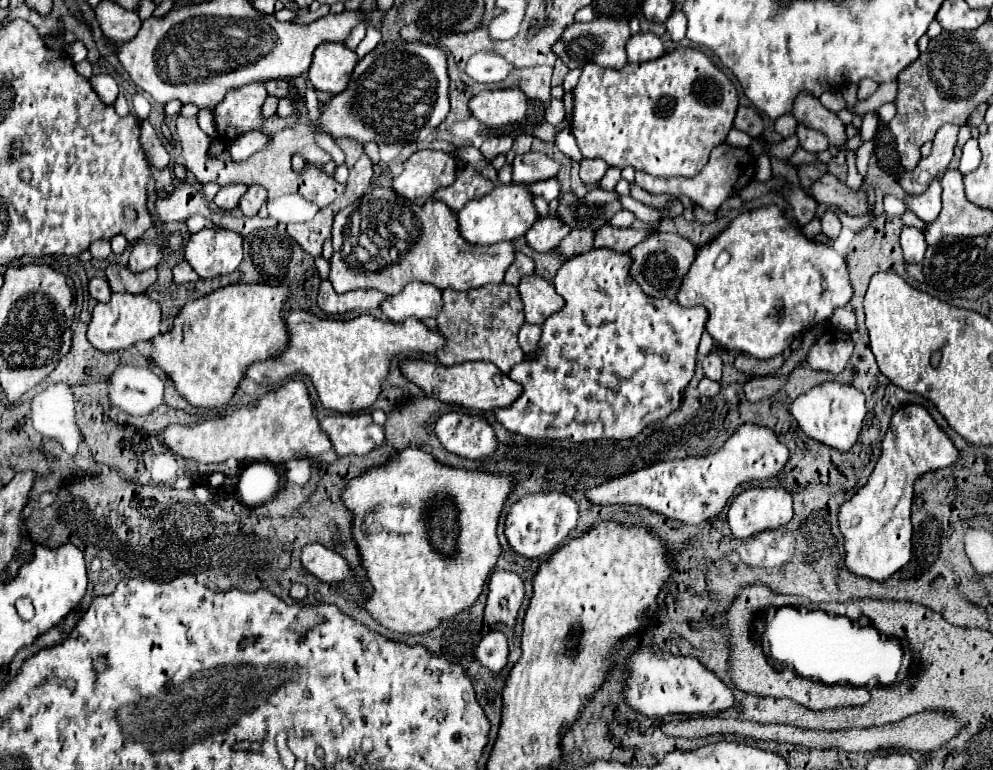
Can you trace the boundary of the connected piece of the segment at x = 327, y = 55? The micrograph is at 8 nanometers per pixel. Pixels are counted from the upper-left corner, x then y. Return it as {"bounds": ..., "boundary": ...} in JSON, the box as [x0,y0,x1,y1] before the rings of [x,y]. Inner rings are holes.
{"bounds":[310,44,356,94],"boundary":[[[320,44],[310,64],[310,82],[316,90],[338,94],[346,88],[356,62],[356,52],[348,50],[344,44]]]}

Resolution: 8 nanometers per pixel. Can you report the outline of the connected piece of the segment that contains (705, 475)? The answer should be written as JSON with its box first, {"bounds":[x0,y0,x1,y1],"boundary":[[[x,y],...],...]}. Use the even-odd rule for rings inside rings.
{"bounds":[586,424,788,524],"boundary":[[[744,424],[716,454],[656,462],[620,478],[612,478],[600,486],[586,488],[586,496],[594,504],[636,504],[686,524],[700,524],[716,516],[730,502],[736,486],[750,480],[764,482],[776,478],[786,462],[788,448],[780,444],[772,430]]]}

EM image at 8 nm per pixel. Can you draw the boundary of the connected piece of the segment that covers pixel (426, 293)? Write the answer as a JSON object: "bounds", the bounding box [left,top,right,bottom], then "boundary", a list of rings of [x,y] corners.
{"bounds":[380,282,442,322],"boundary":[[[424,282],[406,284],[396,296],[386,296],[380,310],[394,322],[404,322],[406,318],[434,318],[442,310],[442,292]]]}

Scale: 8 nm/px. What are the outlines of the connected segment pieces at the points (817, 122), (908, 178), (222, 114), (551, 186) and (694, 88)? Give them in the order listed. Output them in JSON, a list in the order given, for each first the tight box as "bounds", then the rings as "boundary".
[{"bounds":[792,92,846,152],"boundary":[[[800,92],[792,114],[800,124],[806,124],[808,128],[824,132],[832,144],[836,144],[842,152],[846,150],[844,124],[840,122],[838,114],[824,108],[816,96],[812,96],[810,92]]]},{"bounds":[898,124,960,194],"boundary":[[[944,124],[936,138],[934,138],[934,148],[926,158],[920,158],[918,166],[914,170],[906,170],[900,178],[898,184],[908,192],[908,194],[920,194],[928,184],[948,168],[952,156],[954,156],[954,146],[958,138],[960,126],[956,124]]]},{"bounds":[214,84,268,140],"boundary":[[[246,84],[232,88],[224,100],[214,108],[218,134],[226,140],[234,140],[248,130],[260,130],[260,108],[268,96],[264,84]]]},{"bounds":[528,178,562,202],"boundary":[[[552,178],[552,180],[540,180],[540,182],[536,182],[536,184],[530,184],[530,186],[528,186],[528,190],[530,190],[532,194],[542,196],[546,202],[550,202],[550,200],[558,198],[560,188],[562,188],[562,186],[560,186],[560,182],[558,182],[556,178]]]},{"bounds":[570,46,738,178],"boundary":[[[674,46],[664,52],[660,60],[648,60],[644,64],[630,62],[620,70],[586,64],[572,94],[574,112],[570,132],[574,134],[584,158],[602,158],[610,166],[618,168],[632,166],[658,178],[696,176],[708,162],[712,148],[726,142],[738,108],[738,90],[732,80],[708,54],[690,46]]]}]

